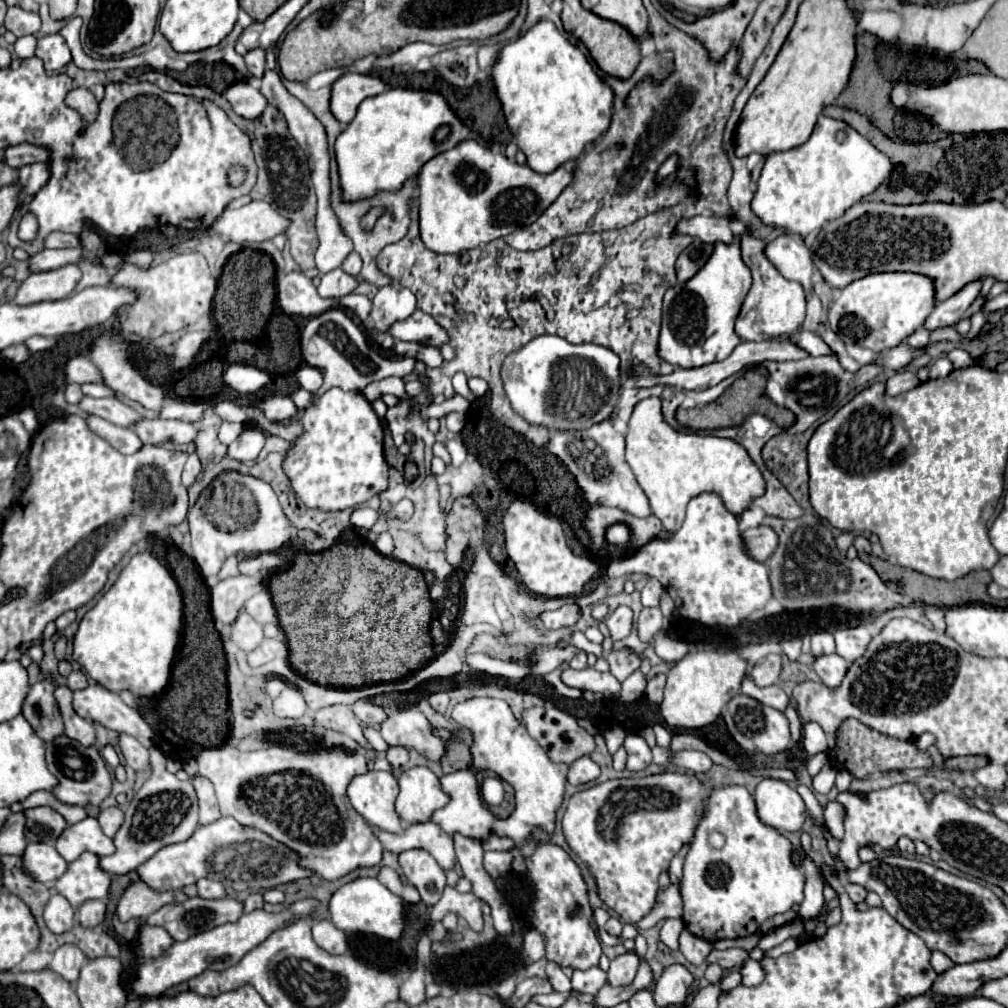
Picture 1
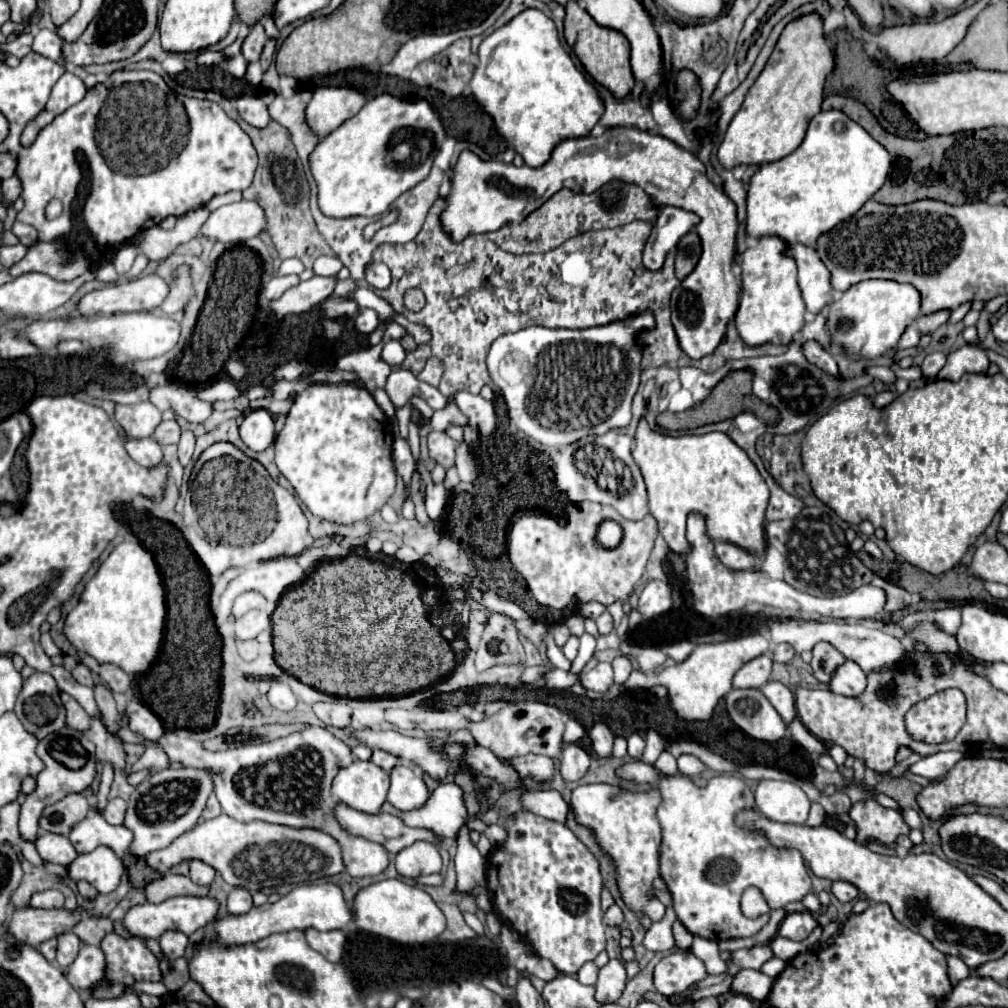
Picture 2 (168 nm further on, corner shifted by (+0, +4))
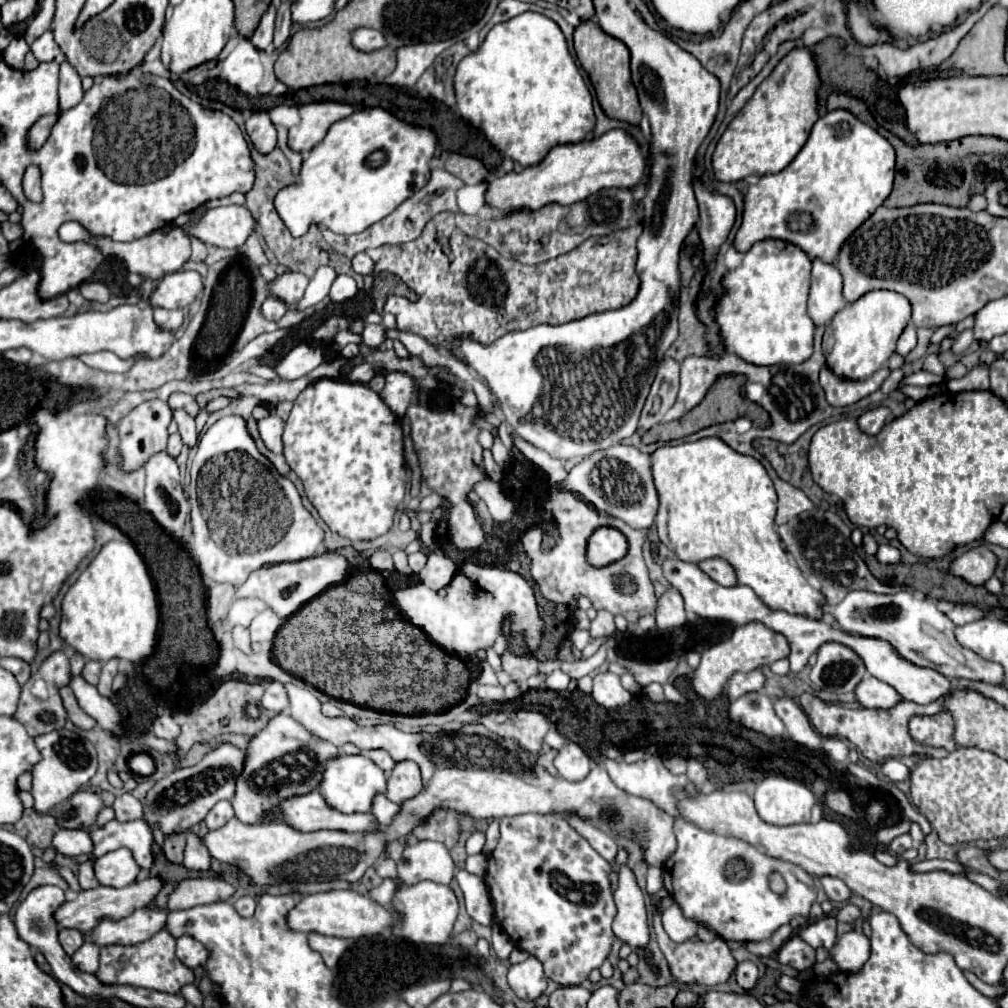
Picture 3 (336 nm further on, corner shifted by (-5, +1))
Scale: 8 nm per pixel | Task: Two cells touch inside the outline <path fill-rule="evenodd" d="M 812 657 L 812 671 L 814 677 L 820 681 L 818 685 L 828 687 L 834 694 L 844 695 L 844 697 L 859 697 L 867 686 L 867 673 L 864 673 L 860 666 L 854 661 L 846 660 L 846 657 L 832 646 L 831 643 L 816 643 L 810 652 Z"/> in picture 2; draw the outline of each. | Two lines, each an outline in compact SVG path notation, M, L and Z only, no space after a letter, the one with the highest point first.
M828 642L816 643L810 652L810 656L813 655L814 677L820 681L818 685L828 687L833 673L836 673L838 667L846 662L846 657Z
M846 660L833 673L829 682L828 690L834 694L844 695L844 697L859 697L867 686L867 673L864 673L860 666L854 661Z

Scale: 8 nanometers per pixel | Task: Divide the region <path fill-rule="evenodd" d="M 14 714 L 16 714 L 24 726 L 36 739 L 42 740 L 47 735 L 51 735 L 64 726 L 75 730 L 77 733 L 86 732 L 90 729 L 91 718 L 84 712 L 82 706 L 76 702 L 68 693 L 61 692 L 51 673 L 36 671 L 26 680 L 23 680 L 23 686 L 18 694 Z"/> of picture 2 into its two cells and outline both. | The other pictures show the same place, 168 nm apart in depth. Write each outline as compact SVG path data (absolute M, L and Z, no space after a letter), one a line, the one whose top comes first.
M36 671L23 680L14 714L20 718L24 729L38 740L67 726L60 692L51 673Z
M60 692L60 699L67 713L65 719L67 727L71 728L71 730L75 730L77 733L86 732L86 730L90 729L90 715L84 712L84 709L76 702L76 699L68 696L66 692Z

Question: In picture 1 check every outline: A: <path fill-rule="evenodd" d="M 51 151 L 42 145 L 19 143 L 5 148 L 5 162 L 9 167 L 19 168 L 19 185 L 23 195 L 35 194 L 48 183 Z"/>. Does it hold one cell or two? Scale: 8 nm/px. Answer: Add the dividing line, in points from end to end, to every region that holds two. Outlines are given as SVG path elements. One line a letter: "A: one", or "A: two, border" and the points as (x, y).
A: two, border (48, 163), (34, 161), (18, 167)

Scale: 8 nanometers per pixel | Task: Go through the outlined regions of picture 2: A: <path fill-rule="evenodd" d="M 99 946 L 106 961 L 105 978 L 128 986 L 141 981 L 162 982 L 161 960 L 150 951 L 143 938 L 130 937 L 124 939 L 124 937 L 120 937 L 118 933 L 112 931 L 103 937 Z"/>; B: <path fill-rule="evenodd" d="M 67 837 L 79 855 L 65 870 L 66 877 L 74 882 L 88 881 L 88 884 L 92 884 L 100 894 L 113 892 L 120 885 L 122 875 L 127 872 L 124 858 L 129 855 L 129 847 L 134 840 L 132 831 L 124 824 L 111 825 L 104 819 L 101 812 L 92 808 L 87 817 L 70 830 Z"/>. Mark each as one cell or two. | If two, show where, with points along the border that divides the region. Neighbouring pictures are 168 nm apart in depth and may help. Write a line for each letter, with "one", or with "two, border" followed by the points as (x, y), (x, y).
A: one
B: two, border (79, 854), (89, 852), (96, 846), (105, 845), (119, 858), (123, 859)

